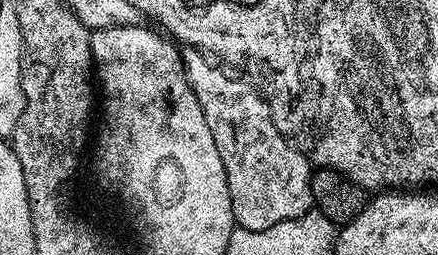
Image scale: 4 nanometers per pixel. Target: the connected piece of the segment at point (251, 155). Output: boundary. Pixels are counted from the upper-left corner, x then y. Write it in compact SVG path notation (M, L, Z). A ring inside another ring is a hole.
M185 49L181 51L181 59L185 62L185 76L195 93L195 101L199 101L203 117L207 117L211 137L215 137L215 149L219 149L219 157L223 157L223 169L227 169L227 189L231 189L234 224L243 229L258 231L271 229L271 225L279 225L279 221L291 221L307 213L313 207L309 180L311 164L302 151L298 151L288 139L282 137L279 129L275 129L275 121L260 91L244 78L218 65L208 54Z

